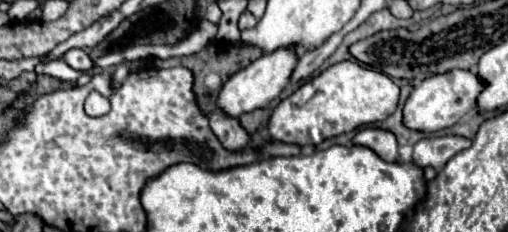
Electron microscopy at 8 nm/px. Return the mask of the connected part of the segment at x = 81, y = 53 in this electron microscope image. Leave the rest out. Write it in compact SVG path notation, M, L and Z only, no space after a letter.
M80 48L68 50L68 52L64 54L64 60L66 60L66 64L68 64L70 68L80 70L80 72L90 72L90 70L94 68L94 62L92 62L92 58L88 56L88 52L86 52L86 50L80 50Z

